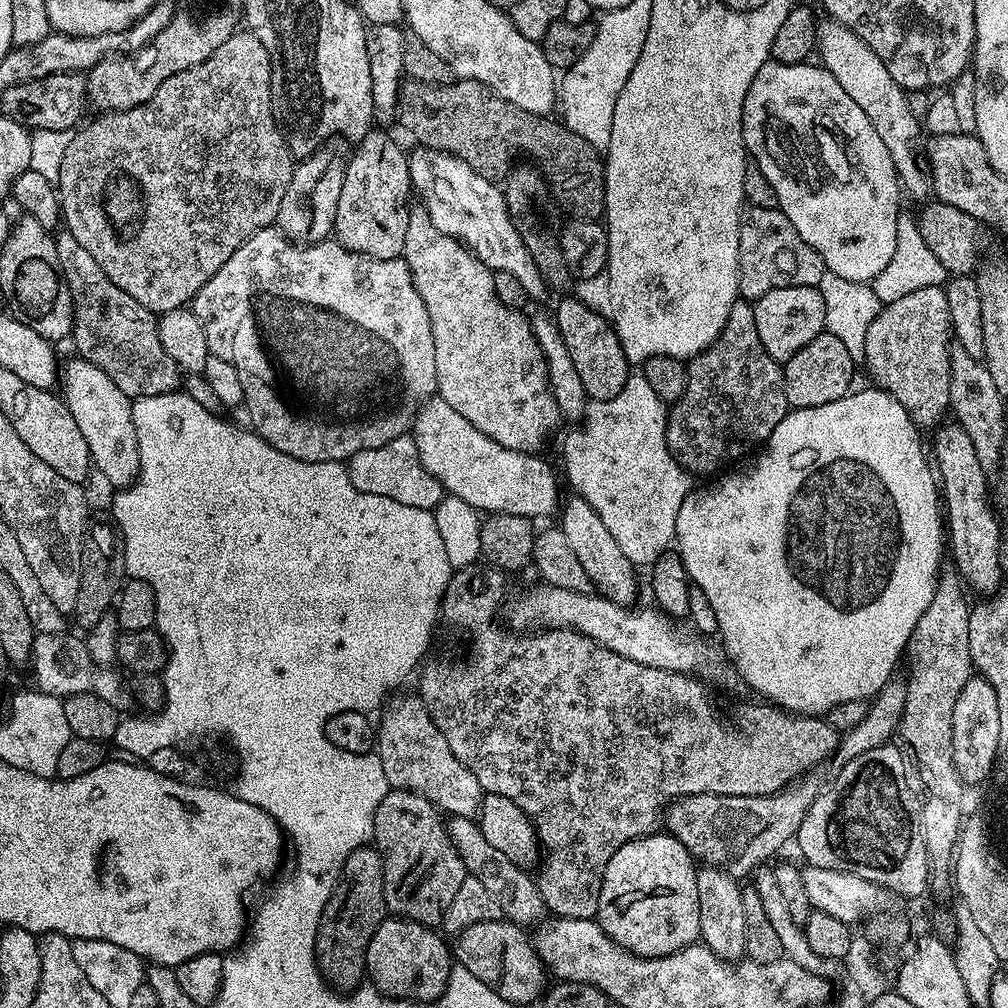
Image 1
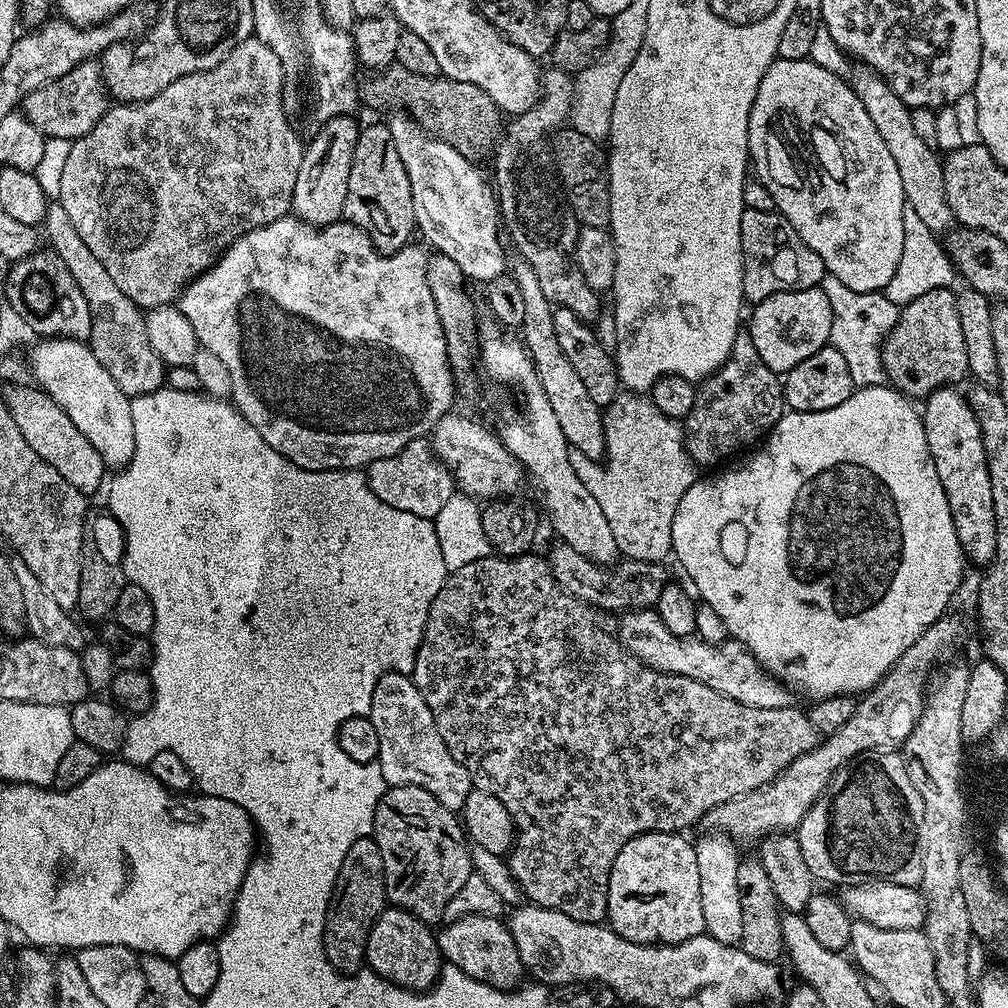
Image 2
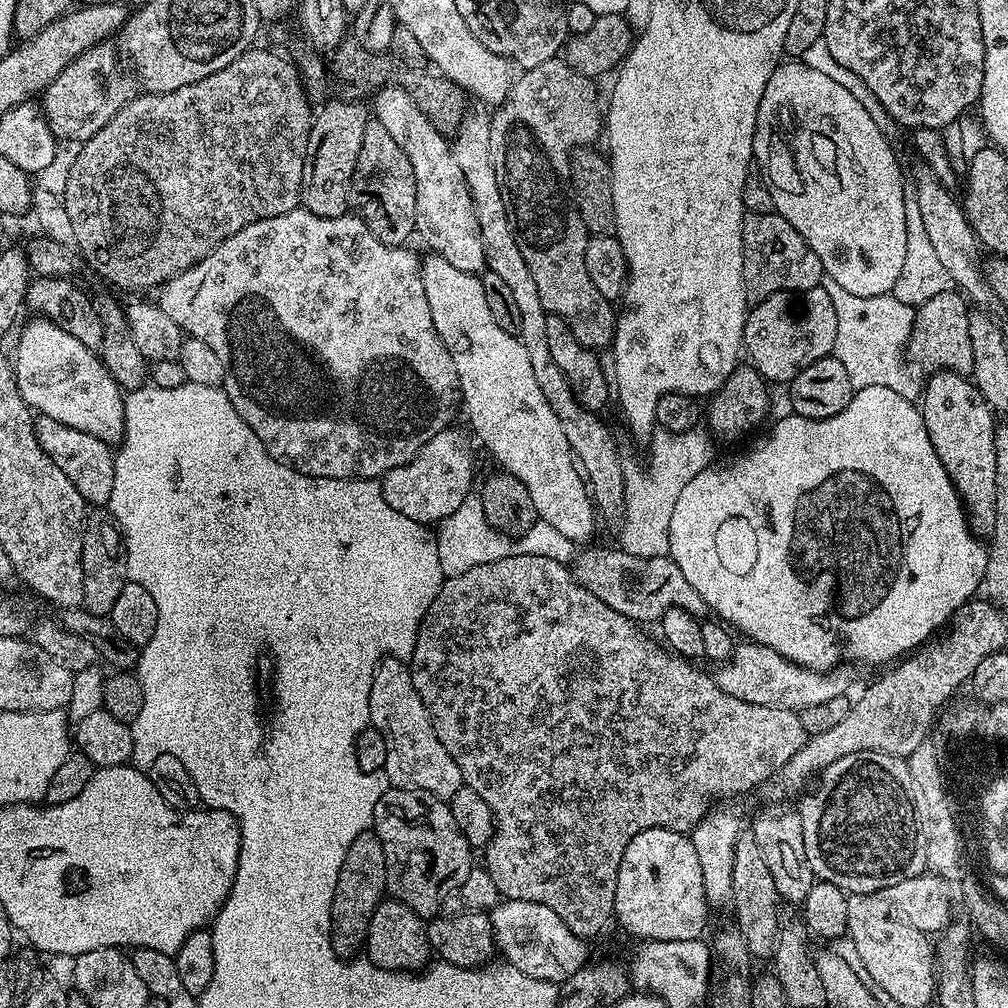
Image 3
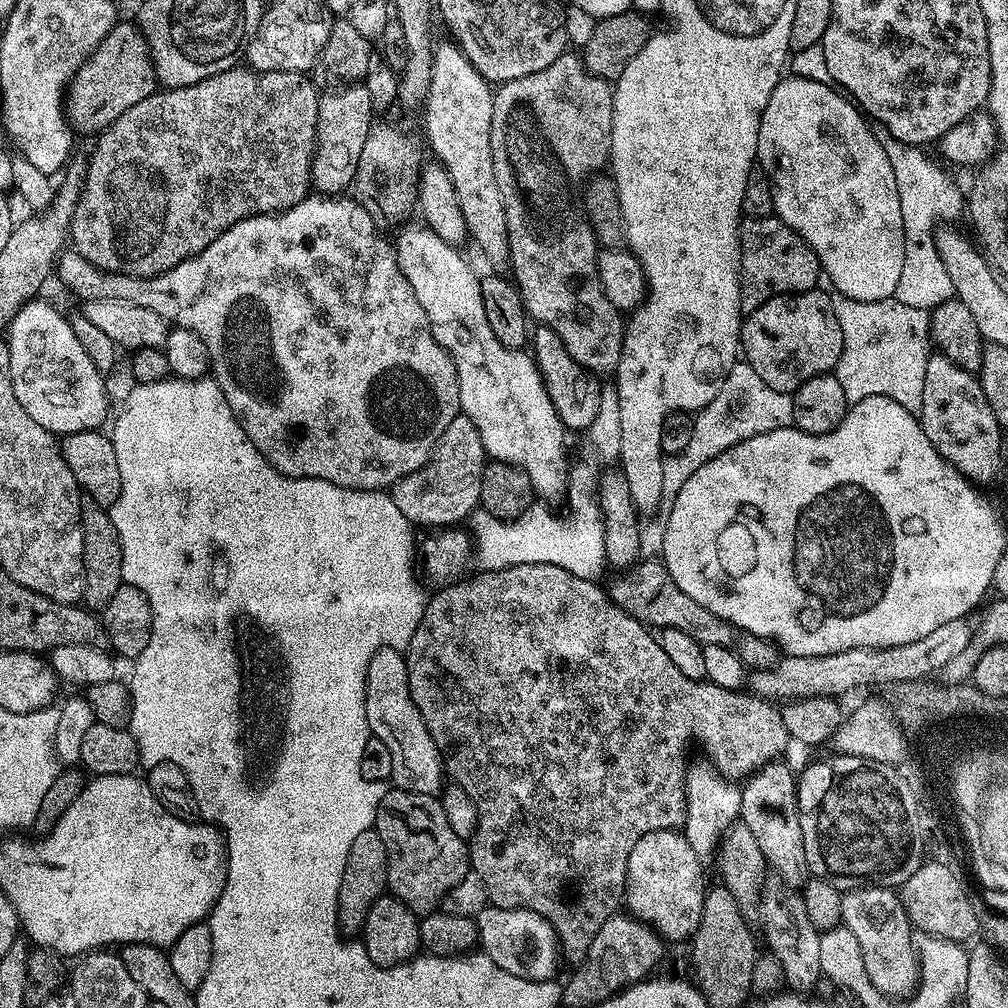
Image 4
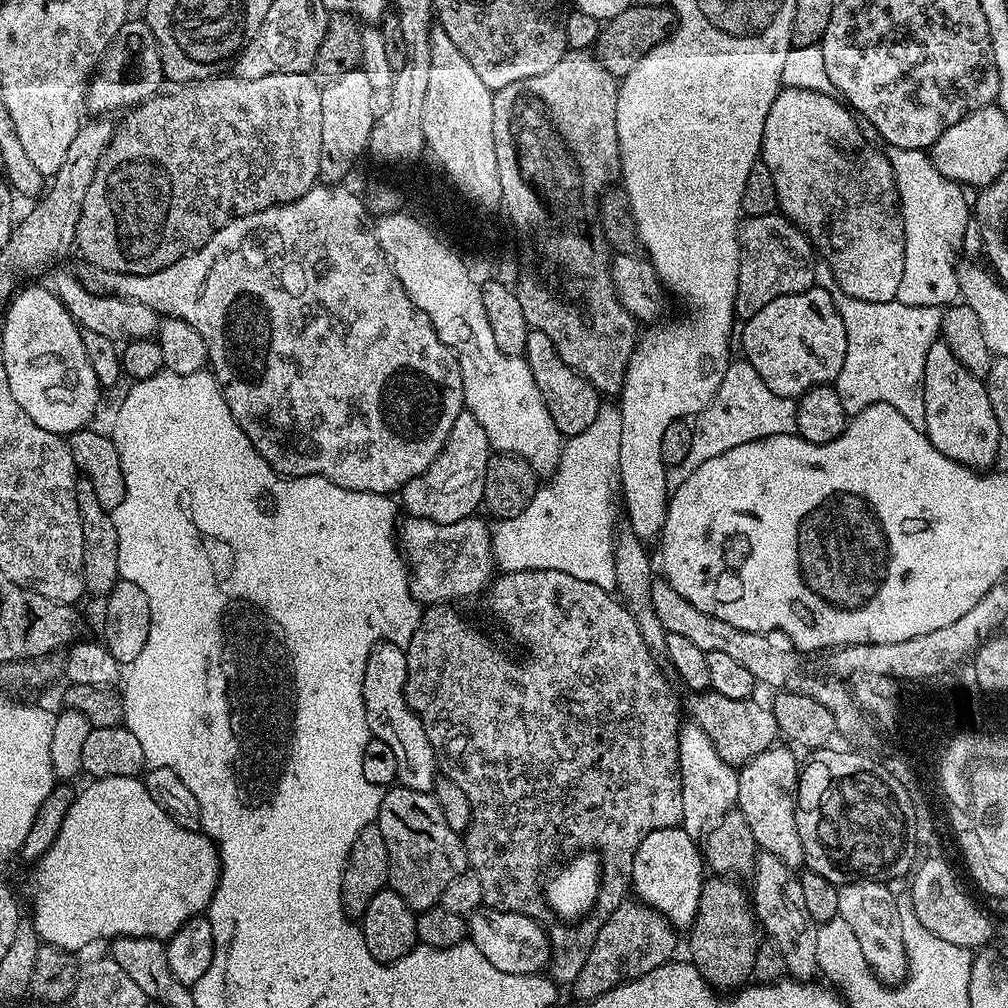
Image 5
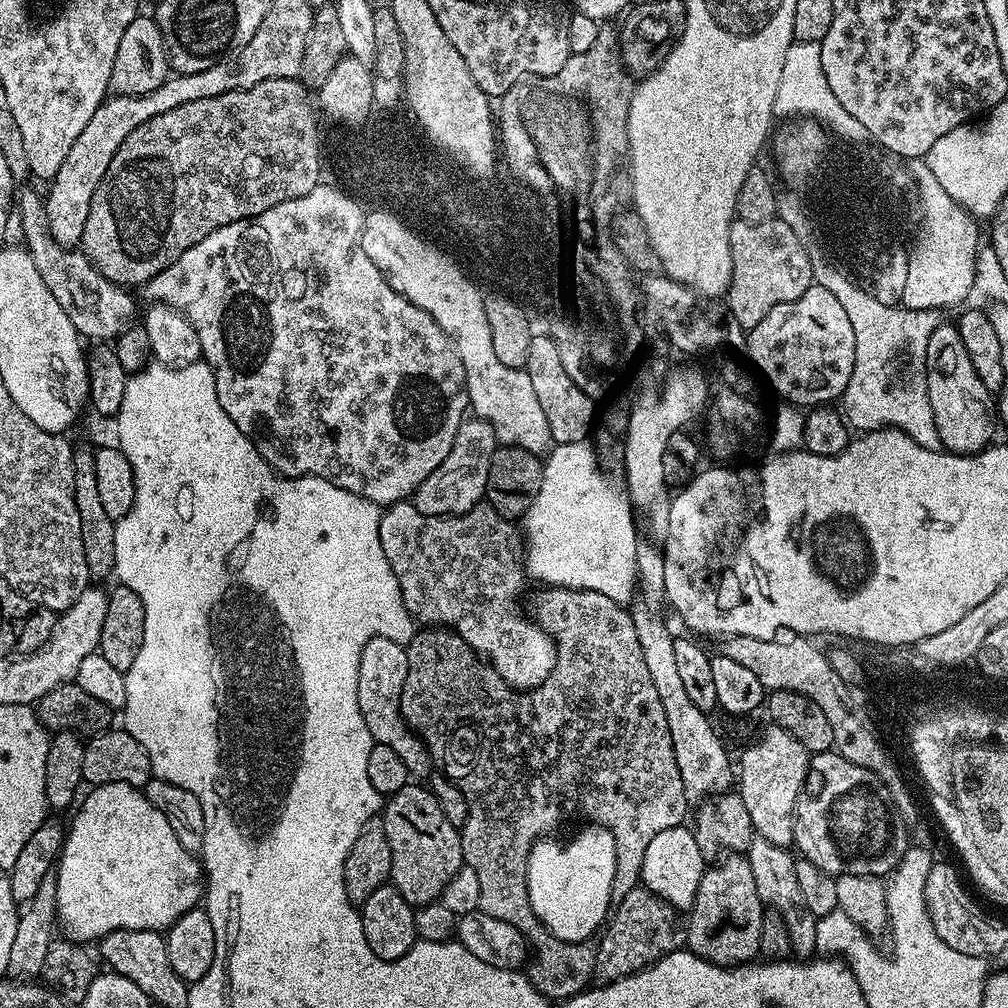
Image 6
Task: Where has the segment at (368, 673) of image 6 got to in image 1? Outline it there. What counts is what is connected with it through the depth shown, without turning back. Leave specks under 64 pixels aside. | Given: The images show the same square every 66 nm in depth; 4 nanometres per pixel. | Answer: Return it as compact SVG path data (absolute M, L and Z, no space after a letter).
M412 694L405 700L396 700L390 704L383 709L385 712L380 724L378 720L378 755L382 770L386 770L389 785L393 789L406 788L427 797L431 797L432 788L436 788L435 803L445 813L475 817L482 803L478 778L474 778L474 774L470 774L470 770L466 770L466 766L454 758L454 750L450 750L446 738L442 738L442 730L434 726L419 695Z

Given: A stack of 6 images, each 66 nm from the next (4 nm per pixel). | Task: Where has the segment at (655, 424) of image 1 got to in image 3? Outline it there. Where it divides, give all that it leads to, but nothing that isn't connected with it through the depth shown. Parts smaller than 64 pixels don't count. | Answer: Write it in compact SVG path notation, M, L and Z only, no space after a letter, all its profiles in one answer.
M701 430L691 432L665 432L657 431L651 437L652 445L648 448L648 469L645 472L625 471L625 500L620 525L619 547L625 552L634 554L638 558L658 558L668 555L668 539L670 538L670 518L674 514L674 506L682 495L682 490L694 474L698 474L703 468L713 463L711 435L706 436Z

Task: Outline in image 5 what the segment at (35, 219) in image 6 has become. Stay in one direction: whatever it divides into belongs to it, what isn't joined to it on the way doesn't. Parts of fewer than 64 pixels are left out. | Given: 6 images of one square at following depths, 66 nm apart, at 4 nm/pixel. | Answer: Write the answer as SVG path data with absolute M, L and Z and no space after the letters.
M71 271L54 273L50 287L62 302L64 309L76 319L84 332L102 334L117 342L152 338L157 335L158 314L150 310L150 306L142 306L142 302L130 302L117 296L102 296L92 292L84 288Z

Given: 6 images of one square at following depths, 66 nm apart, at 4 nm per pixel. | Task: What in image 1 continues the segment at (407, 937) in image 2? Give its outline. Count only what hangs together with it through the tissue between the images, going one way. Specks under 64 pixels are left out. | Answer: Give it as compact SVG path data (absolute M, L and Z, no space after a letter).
M385 918L366 950L366 976L384 995L402 1000L437 1000L448 988L454 967L450 944L435 927L403 918Z

